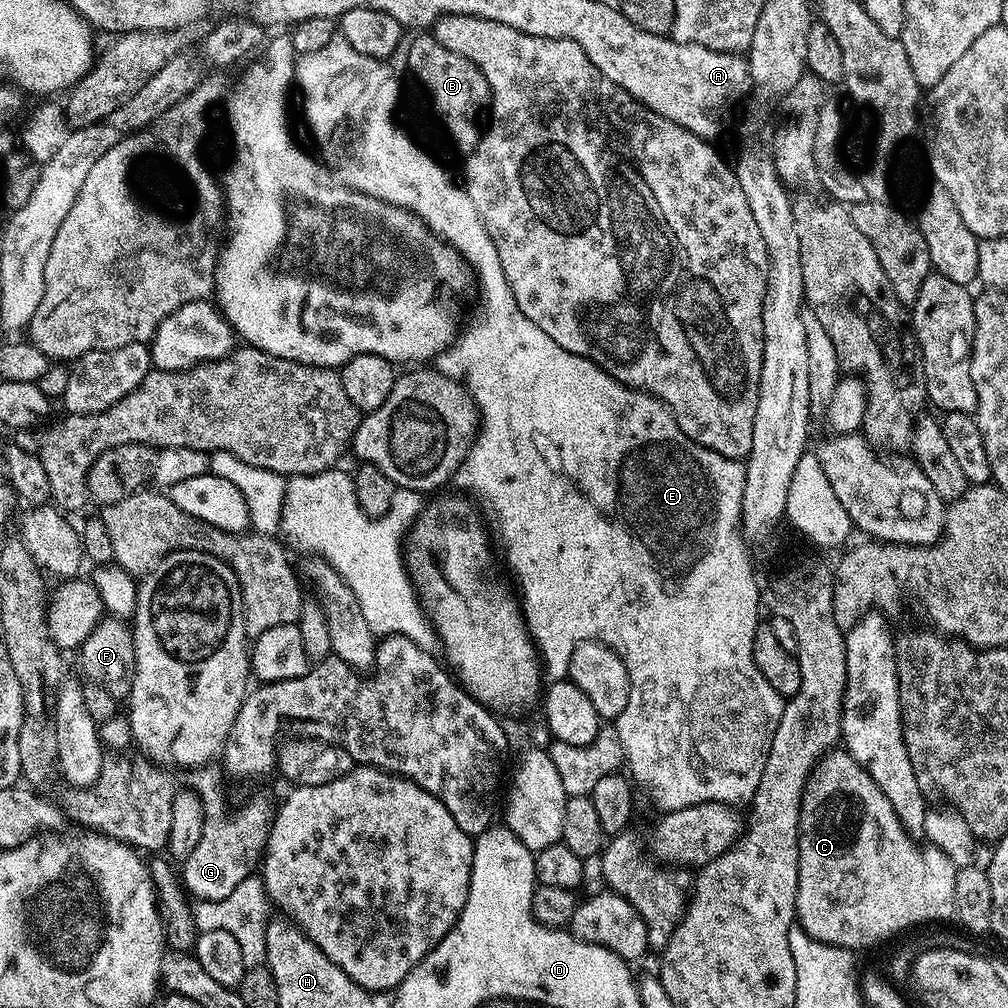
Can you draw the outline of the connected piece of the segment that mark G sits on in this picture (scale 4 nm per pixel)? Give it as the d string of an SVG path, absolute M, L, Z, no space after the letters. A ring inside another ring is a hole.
M204 784L201 786L201 788L198 788L198 795L200 799L204 801L204 815L208 825L205 826L204 833L202 833L200 836L200 841L198 841L197 844L193 846L192 853L190 853L189 856L184 860L184 880L182 876L182 884L183 887L187 889L187 891L189 888L189 890L193 892L193 897L195 897L196 900L221 900L222 898L226 898L226 894L234 894L234 890L238 886L238 882L242 882L246 877L250 875L250 868L247 868L247 864L252 864L255 862L255 860L257 863L258 857L261 855L261 853L263 853L264 843L268 841L268 832L270 829L272 829L274 804L271 804L271 802L268 801L264 796L252 796L248 801L245 802L244 805L241 806L240 809L237 810L237 812L232 812L229 814L229 816L227 816L227 814L223 812L224 796L222 793L220 793L220 788L218 785Z

